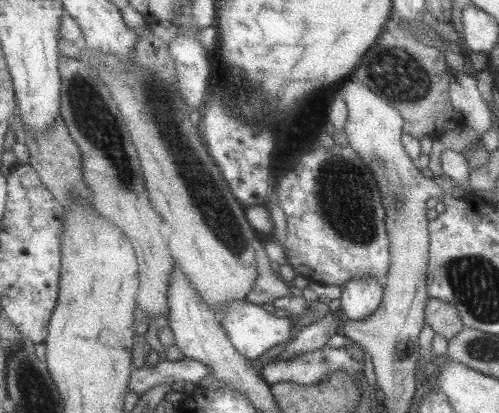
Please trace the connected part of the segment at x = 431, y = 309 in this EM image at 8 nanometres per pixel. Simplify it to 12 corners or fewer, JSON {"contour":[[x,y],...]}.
{"contour":[[427,302],[425,324],[447,341],[465,329],[458,309]]}

